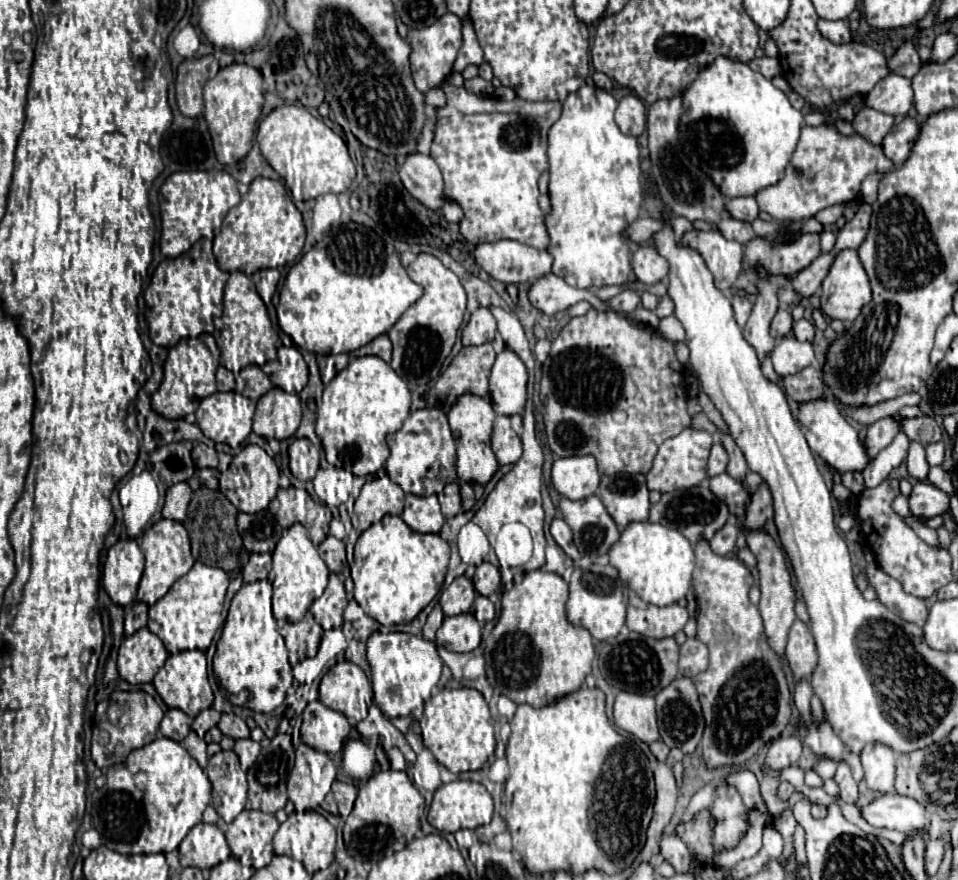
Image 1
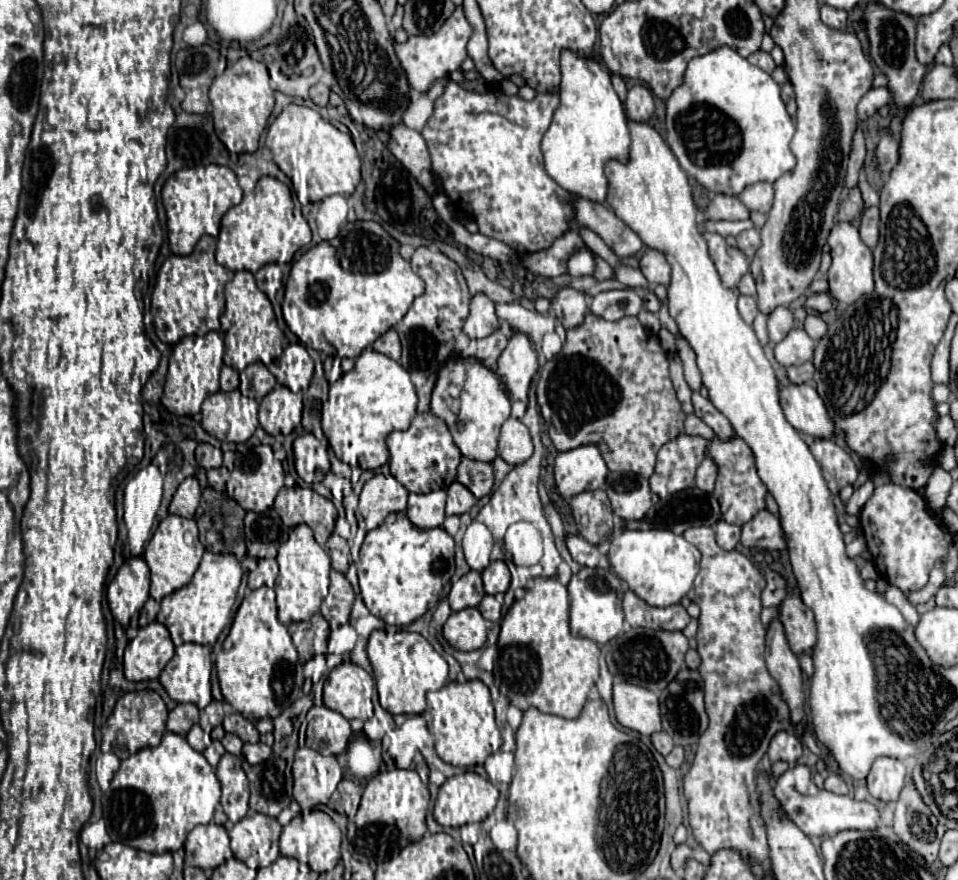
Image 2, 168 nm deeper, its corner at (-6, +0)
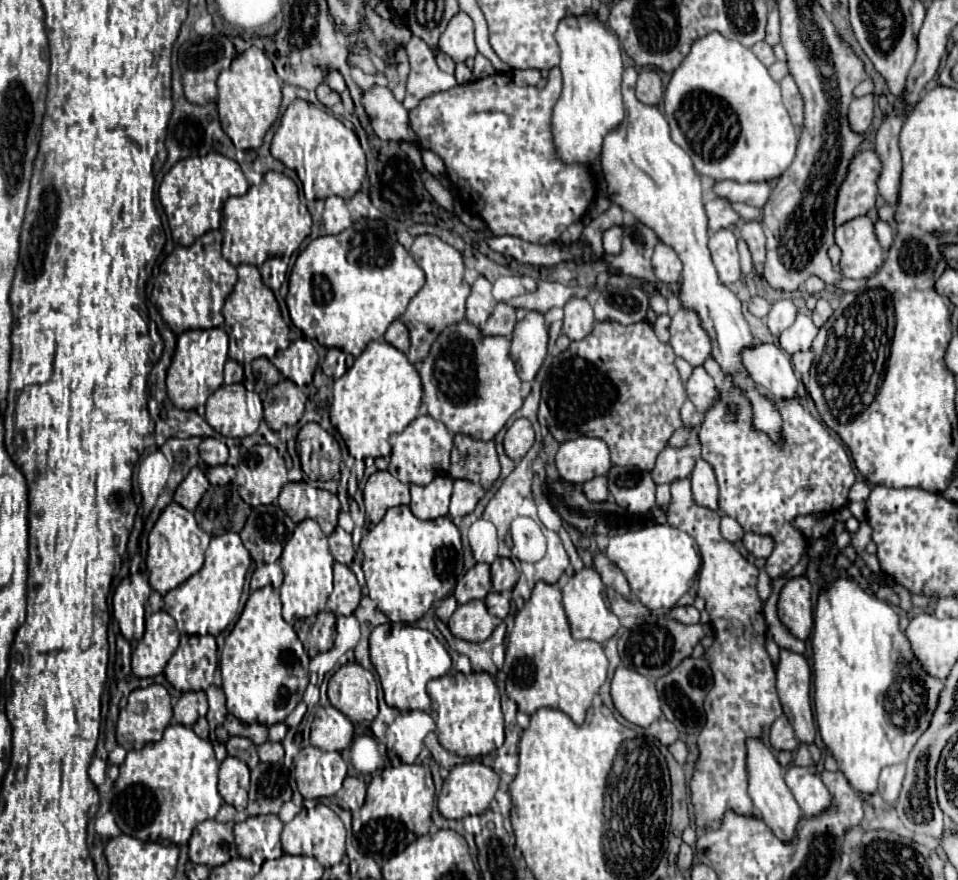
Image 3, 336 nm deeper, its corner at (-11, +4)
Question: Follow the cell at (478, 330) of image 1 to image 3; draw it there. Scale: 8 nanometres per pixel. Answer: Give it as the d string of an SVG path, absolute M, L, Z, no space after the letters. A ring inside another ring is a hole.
M479 277L473 283L471 295L467 299L467 321L481 327L491 317L491 311L495 309L495 303L497 301L491 295L491 283L485 277Z

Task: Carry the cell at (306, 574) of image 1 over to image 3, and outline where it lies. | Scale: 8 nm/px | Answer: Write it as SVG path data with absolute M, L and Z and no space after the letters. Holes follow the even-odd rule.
M313 519L298 523L279 559L279 565L285 573L285 581L281 585L281 602L282 616L287 623L295 623L297 619L325 611L325 603L333 591L333 563L335 561L329 549L328 537L323 535L319 523Z

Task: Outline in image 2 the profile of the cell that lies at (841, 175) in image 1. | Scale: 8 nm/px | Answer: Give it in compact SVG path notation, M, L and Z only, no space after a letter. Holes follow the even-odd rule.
M754 183L750 187L746 187L738 199L750 209L750 211L760 211L760 213L768 213L772 207L772 195L774 189L770 183Z

